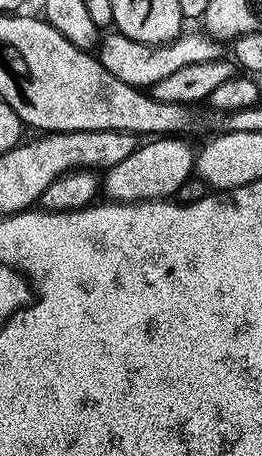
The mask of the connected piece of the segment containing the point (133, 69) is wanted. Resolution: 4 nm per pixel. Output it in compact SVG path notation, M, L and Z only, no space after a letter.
M110 32L101 39L100 61L116 80L124 80L124 84L135 88L149 88L154 86L156 80L162 80L168 76L168 72L176 72L184 64L196 64L197 62L212 62L219 57L219 43L208 37L205 33L183 33L173 42L164 42L161 46L149 46L147 42L137 42L131 38L125 38L123 34Z

